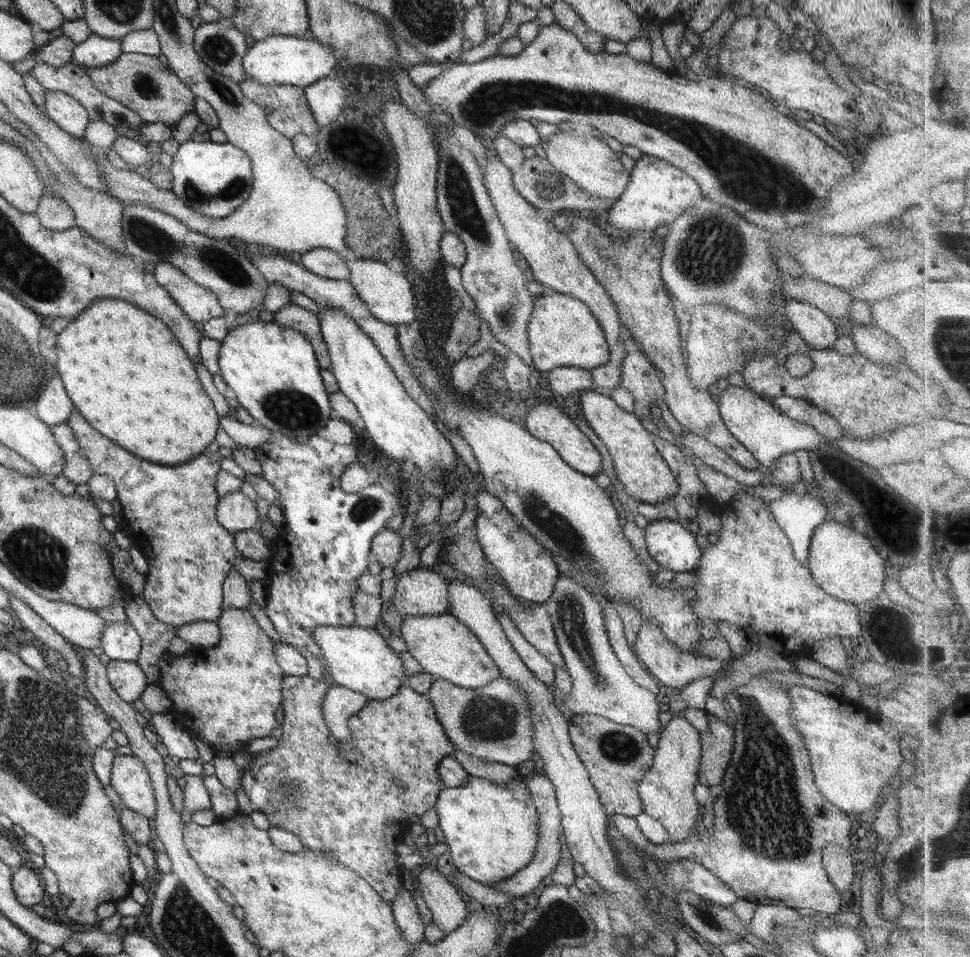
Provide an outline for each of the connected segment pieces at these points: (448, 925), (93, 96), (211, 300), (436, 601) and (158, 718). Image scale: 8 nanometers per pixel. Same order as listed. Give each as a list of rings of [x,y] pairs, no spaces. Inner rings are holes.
[[[422,864],[415,872],[415,882],[426,905],[432,911],[432,922],[446,935],[457,930],[469,916],[466,901],[458,893],[446,872]]]
[[[37,62],[35,67],[28,72],[30,76],[34,76],[38,82],[48,92],[62,92],[72,96],[84,109],[87,110],[90,121],[104,121],[112,126],[127,126],[132,129],[139,129],[144,121],[141,120],[140,115],[136,114],[133,110],[123,106],[120,102],[109,98],[101,91],[98,91],[94,86],[88,73],[84,71],[84,68],[74,62],[68,63],[66,66],[56,68],[46,63]]]
[[[160,262],[155,264],[153,275],[156,282],[171,294],[184,314],[195,324],[224,316],[224,308],[218,302],[216,294],[206,286],[196,284],[176,266]]]
[[[428,569],[403,573],[392,603],[400,616],[443,615],[449,610],[448,582]]]
[[[170,713],[149,714],[153,732],[160,739],[161,750],[174,759],[199,758],[198,748],[189,732],[176,722]]]

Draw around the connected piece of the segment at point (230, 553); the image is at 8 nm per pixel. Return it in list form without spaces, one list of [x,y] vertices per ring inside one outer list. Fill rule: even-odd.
[[[74,411],[65,423],[72,430],[82,453],[86,456],[92,474],[108,476],[115,483],[117,499],[122,504],[121,517],[128,520],[130,528],[136,534],[134,544],[137,544],[148,559],[149,570],[142,597],[148,603],[153,615],[160,622],[176,628],[184,624],[218,620],[224,611],[224,582],[238,564],[239,556],[262,565],[274,557],[274,551],[270,551],[257,528],[231,533],[218,522],[217,505],[220,497],[215,488],[221,470],[218,456],[201,455],[178,466],[158,466],[126,452],[124,448],[116,446],[114,442],[98,434],[77,411]]]

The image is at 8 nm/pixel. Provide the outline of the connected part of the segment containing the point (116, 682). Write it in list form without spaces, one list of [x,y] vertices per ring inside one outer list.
[[[111,660],[107,664],[107,675],[112,688],[118,693],[118,696],[131,704],[141,698],[144,689],[149,685],[146,674],[136,664],[136,661]]]

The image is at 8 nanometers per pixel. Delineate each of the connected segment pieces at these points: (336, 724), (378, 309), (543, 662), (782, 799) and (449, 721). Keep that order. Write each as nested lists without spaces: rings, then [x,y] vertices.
[[[345,686],[328,688],[322,700],[324,721],[331,735],[340,743],[349,741],[349,720],[366,706],[367,701],[364,694]]]
[[[354,259],[348,260],[347,266],[350,270],[350,284],[378,320],[392,325],[418,325],[414,309],[418,301],[405,274],[394,272],[384,261]]]
[[[499,612],[498,621],[500,621],[508,641],[512,643],[512,648],[518,653],[520,659],[524,661],[524,665],[544,684],[552,684],[555,679],[555,666],[524,638],[524,635],[516,627],[516,623],[508,614]]]
[[[766,674],[752,676],[749,683],[728,690],[726,699],[736,713],[734,720],[735,747],[732,760],[728,765],[722,791],[715,797],[714,825],[708,830],[704,825],[695,828],[690,837],[683,841],[667,840],[662,844],[653,844],[640,831],[635,817],[623,814],[611,815],[616,828],[632,842],[636,849],[645,850],[656,856],[659,863],[690,859],[706,867],[724,884],[727,884],[738,898],[745,898],[758,905],[786,906],[816,916],[835,914],[840,904],[840,892],[830,882],[823,864],[821,853],[826,844],[840,844],[850,848],[855,839],[852,837],[852,816],[836,808],[818,790],[818,781],[811,769],[811,760],[804,738],[795,730],[792,721],[793,701],[788,688],[777,680],[767,680]]]
[[[500,675],[486,686],[467,689],[436,679],[426,696],[457,751],[513,767],[530,760],[535,752],[530,702],[516,682]]]

